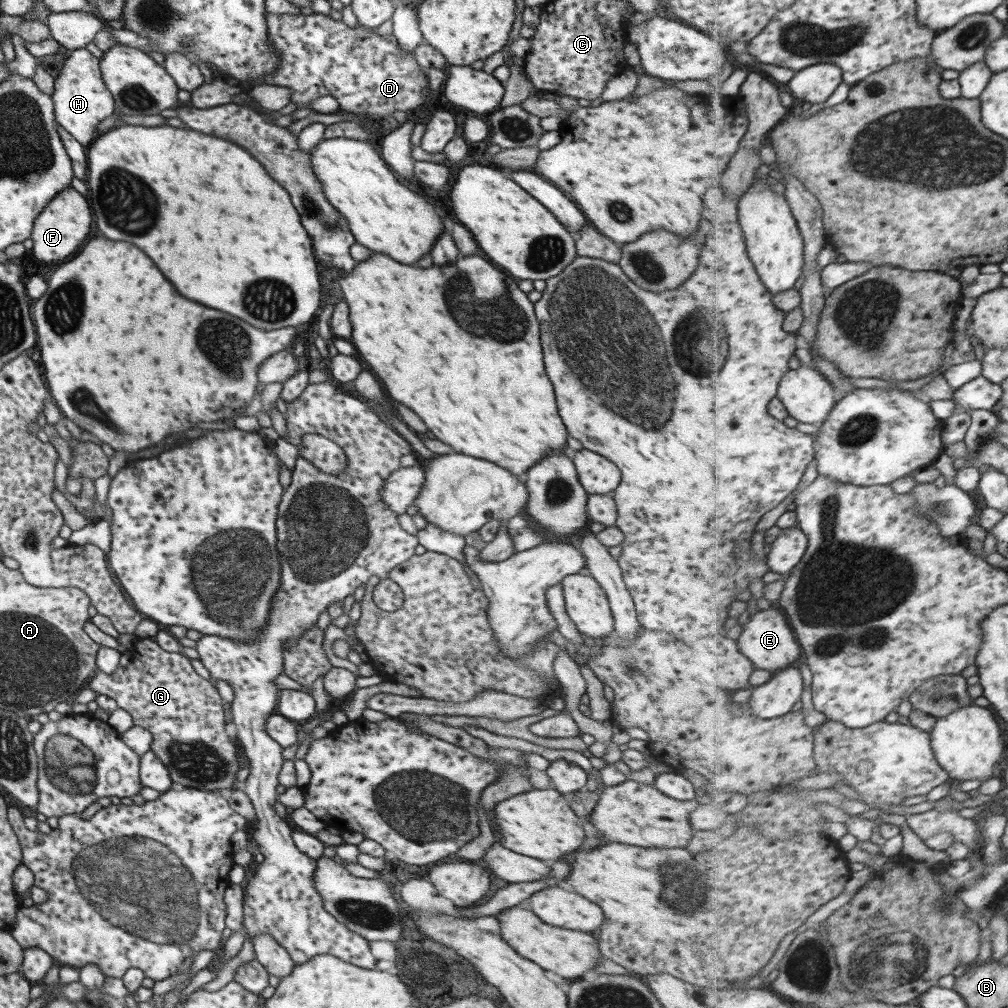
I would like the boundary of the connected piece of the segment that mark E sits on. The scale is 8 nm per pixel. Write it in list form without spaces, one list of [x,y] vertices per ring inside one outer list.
[[[773,608],[756,612],[752,617],[739,617],[735,622],[735,634],[741,634],[739,648],[743,648],[743,655],[752,661],[757,669],[782,671],[787,667],[795,667],[799,664],[801,656],[800,642],[795,638],[789,626],[787,618]]]

